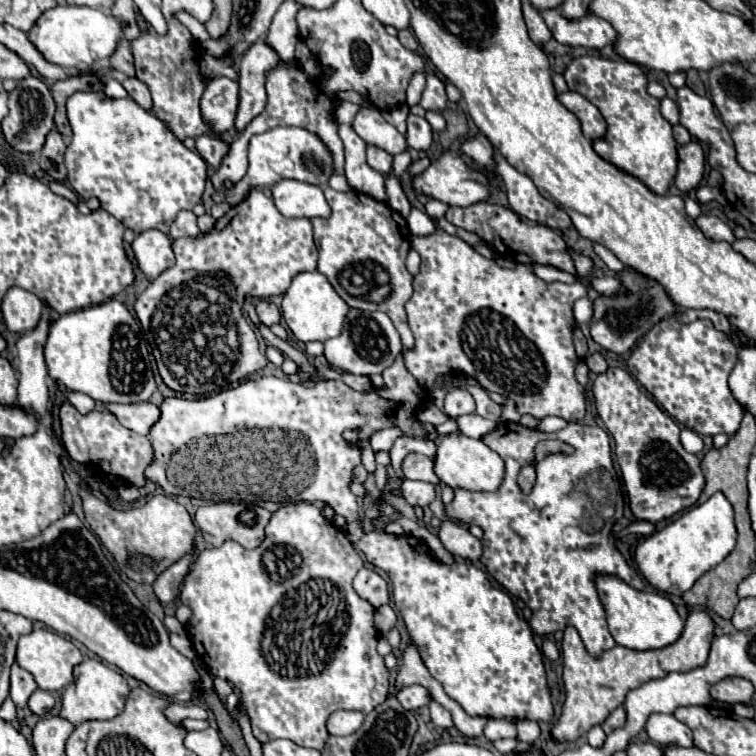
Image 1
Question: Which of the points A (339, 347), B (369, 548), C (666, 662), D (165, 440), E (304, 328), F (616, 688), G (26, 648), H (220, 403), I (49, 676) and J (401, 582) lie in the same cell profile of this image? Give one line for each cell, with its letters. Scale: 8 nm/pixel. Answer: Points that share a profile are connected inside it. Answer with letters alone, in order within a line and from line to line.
A
B J
C F
D H
E
G I

